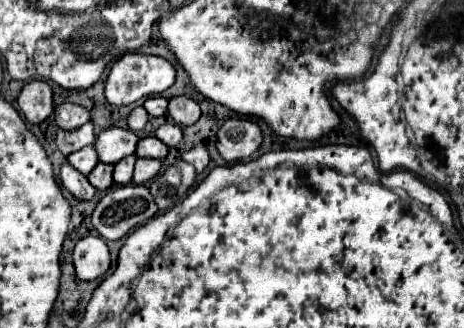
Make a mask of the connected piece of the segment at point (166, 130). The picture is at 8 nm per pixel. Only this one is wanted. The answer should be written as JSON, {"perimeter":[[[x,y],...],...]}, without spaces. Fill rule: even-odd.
{"perimeter":[[[164,123],[156,129],[156,137],[164,141],[168,147],[176,147],[182,141],[182,129],[176,123]]]}

